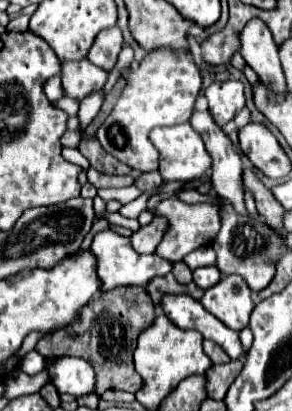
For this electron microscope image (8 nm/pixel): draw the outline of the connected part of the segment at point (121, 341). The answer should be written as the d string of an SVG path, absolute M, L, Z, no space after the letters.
M119 287L111 291L103 291L97 299L89 301L83 307L81 319L63 329L47 333L39 339L37 351L45 357L49 355L75 355L89 361L95 369L95 393L101 395L107 389L123 389L129 393L137 393L141 389L141 377L133 369L133 351L137 345L137 337L143 329L147 329L157 317L155 303L145 287Z

